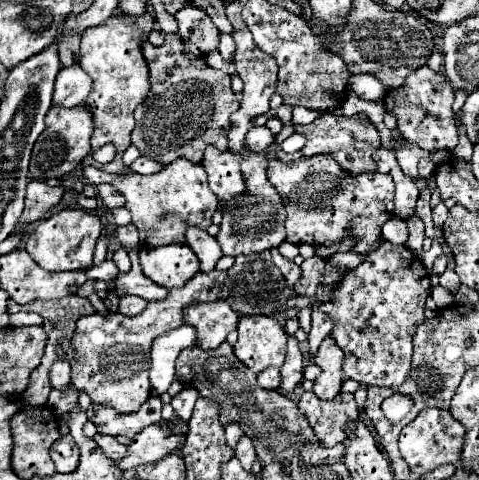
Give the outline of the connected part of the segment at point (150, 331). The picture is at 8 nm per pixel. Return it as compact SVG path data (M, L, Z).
M210 271L196 273L184 287L170 289L166 299L150 301L148 307L134 317L126 317L122 313L92 313L80 317L76 323L76 331L72 335L72 349L76 353L76 361L72 363L72 385L78 391L86 391L96 405L110 405L120 413L138 411L140 405L150 395L150 345L152 341L170 329L176 329L184 323L182 309L194 303L216 301L222 291L222 283L226 281L226 271Z

